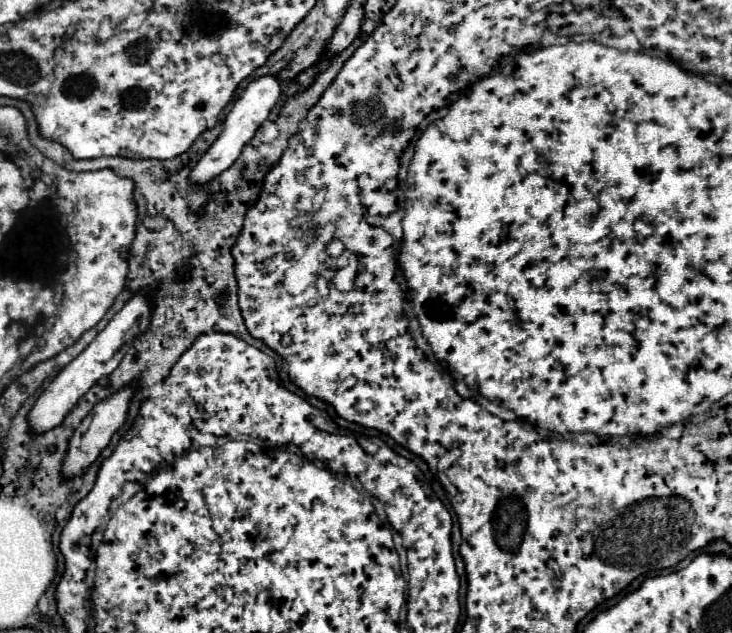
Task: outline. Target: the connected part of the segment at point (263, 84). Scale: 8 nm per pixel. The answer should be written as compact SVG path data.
M263 75L255 81L251 81L245 87L245 91L241 93L241 97L235 101L233 109L227 113L227 117L223 121L223 133L219 135L219 139L209 147L209 151L199 159L199 163L191 171L191 181L203 185L203 183L209 183L219 173L223 173L225 169L229 169L235 163L235 159L241 155L241 149L247 145L247 141L255 135L259 125L267 119L267 115L271 113L271 109L279 101L279 97L281 97L281 85L279 85L277 75Z

